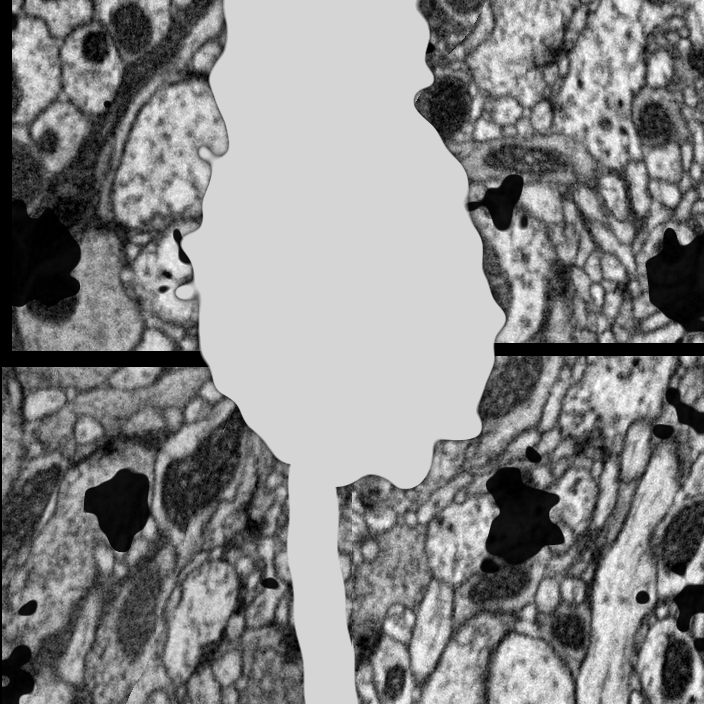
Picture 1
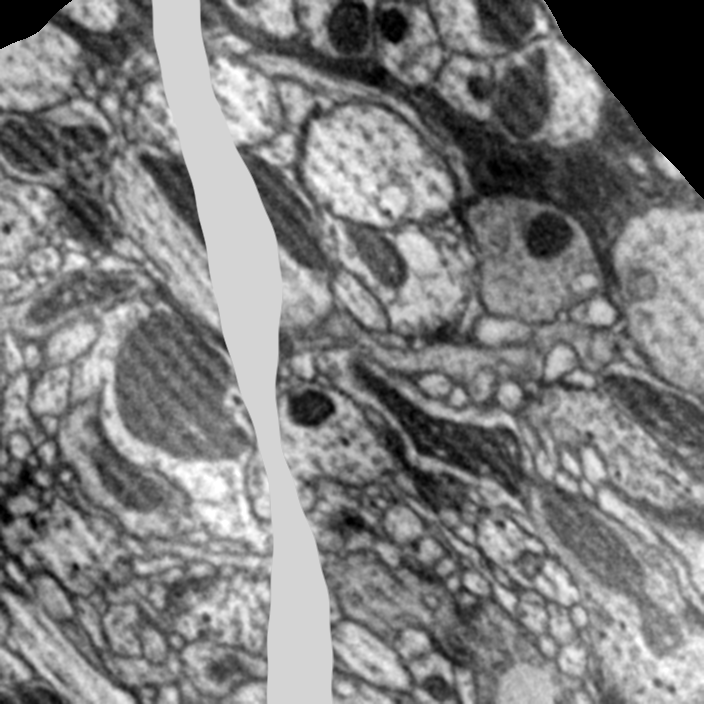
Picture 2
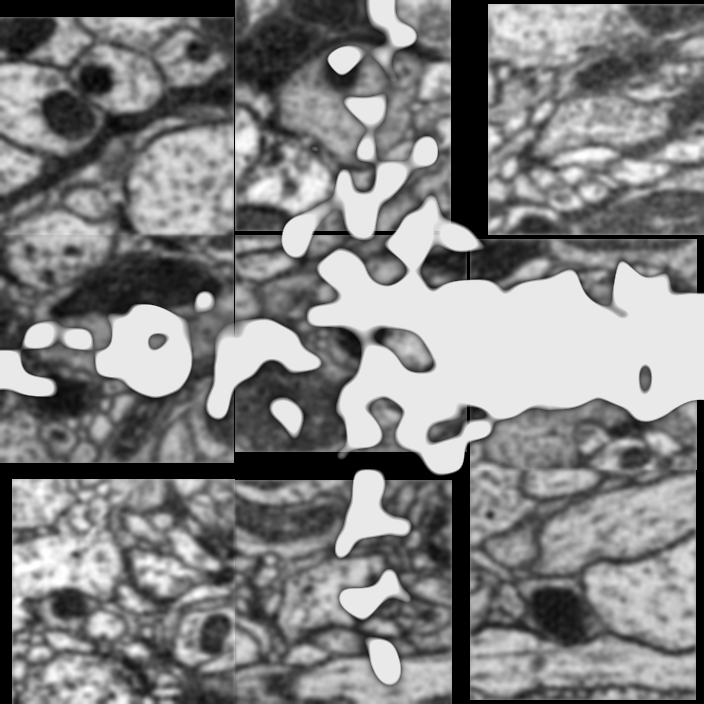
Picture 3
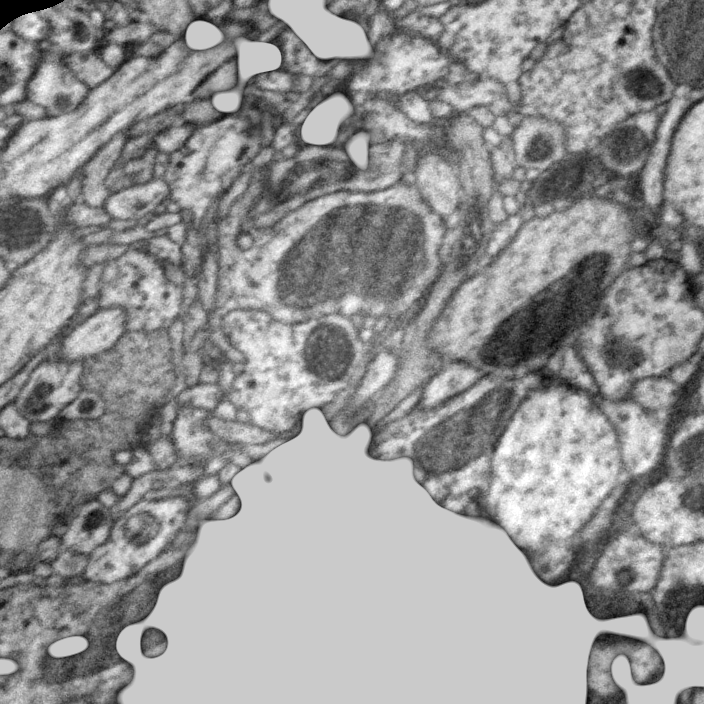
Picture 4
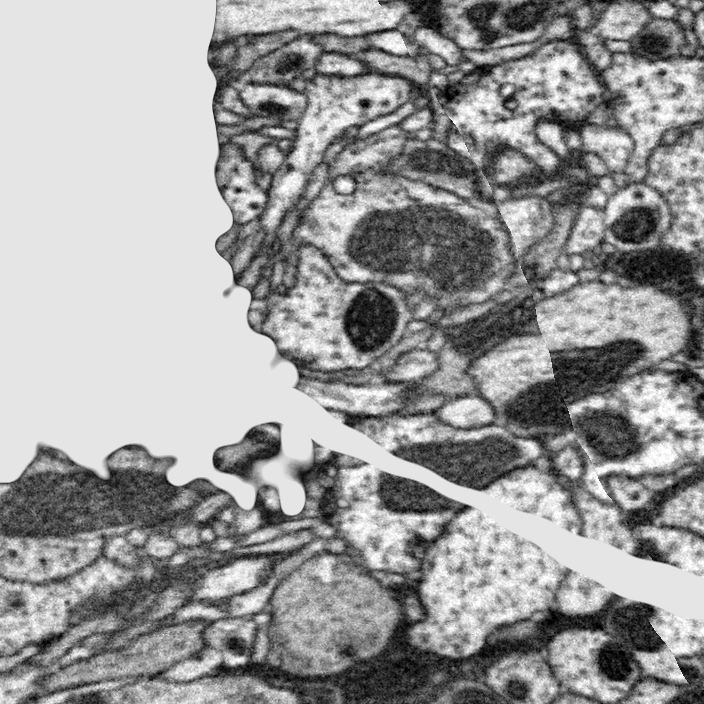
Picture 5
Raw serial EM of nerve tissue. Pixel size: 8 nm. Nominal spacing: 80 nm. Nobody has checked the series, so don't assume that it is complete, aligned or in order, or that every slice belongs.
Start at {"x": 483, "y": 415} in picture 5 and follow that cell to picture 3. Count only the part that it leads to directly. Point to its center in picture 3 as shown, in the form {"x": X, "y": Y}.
{"x": 255, "y": 267}

